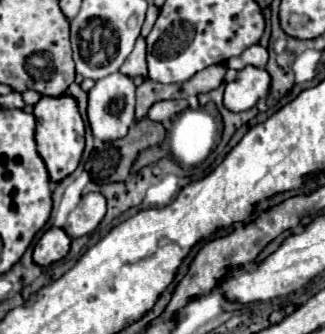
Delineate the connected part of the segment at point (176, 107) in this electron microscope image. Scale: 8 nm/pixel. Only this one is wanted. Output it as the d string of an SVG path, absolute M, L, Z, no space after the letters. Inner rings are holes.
M160 100L160 102L156 102L156 104L150 106L148 118L150 120L156 120L156 122L166 122L174 114L182 112L184 108L188 108L188 102L186 100Z

